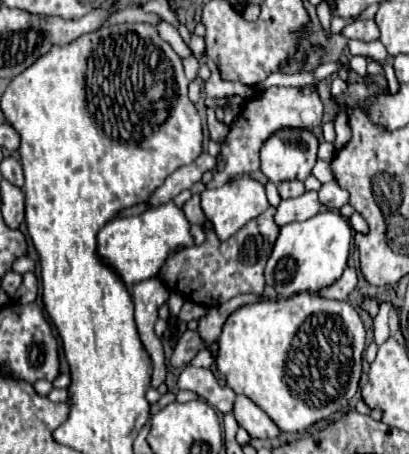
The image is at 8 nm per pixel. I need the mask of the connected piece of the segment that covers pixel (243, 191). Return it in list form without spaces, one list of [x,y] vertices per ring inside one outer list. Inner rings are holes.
[[[249,176],[233,178],[221,188],[207,188],[201,192],[201,208],[205,212],[205,218],[213,224],[213,230],[219,240],[227,240],[233,236],[241,226],[245,226],[249,220],[257,218],[261,212],[269,208],[267,196],[265,196],[265,186]]]

